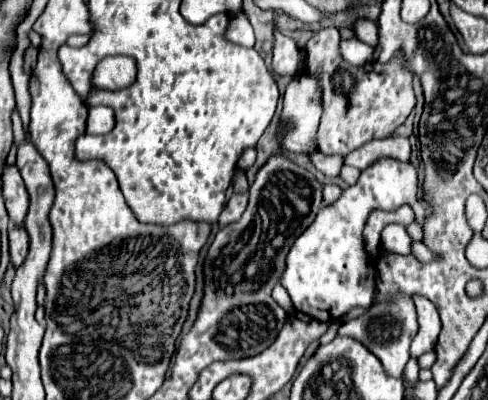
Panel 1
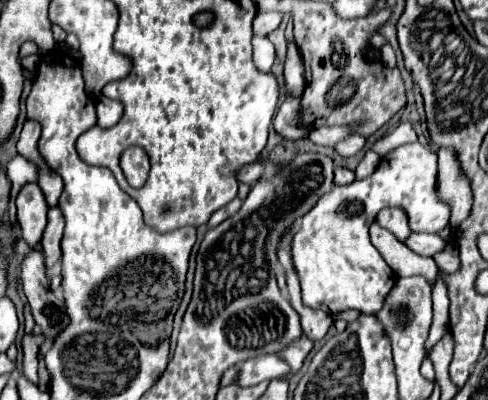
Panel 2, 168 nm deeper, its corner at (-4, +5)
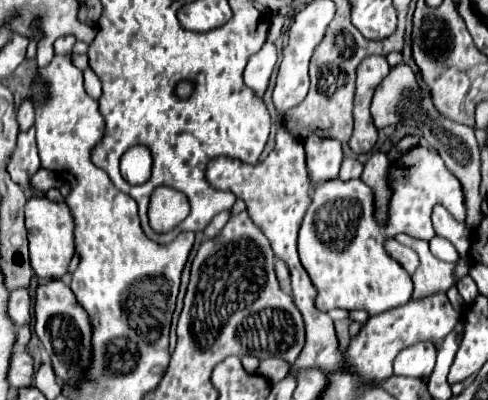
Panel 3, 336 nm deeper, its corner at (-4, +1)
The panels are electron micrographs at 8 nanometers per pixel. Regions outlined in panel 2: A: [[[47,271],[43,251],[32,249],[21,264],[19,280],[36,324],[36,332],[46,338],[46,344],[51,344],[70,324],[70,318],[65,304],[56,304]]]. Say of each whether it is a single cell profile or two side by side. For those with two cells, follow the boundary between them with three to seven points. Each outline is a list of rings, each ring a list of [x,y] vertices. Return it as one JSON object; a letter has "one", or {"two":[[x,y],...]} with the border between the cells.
{"A":"one"}

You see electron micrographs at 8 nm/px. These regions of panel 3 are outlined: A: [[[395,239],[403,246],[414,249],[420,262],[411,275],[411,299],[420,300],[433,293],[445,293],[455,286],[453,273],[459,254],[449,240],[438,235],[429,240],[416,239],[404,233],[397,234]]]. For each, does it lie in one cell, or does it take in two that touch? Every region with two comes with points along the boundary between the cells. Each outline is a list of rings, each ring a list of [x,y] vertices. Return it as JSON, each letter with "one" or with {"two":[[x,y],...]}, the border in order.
{"A":{"two":[[428,240],[429,251],[434,256],[443,261],[454,263]]}}

